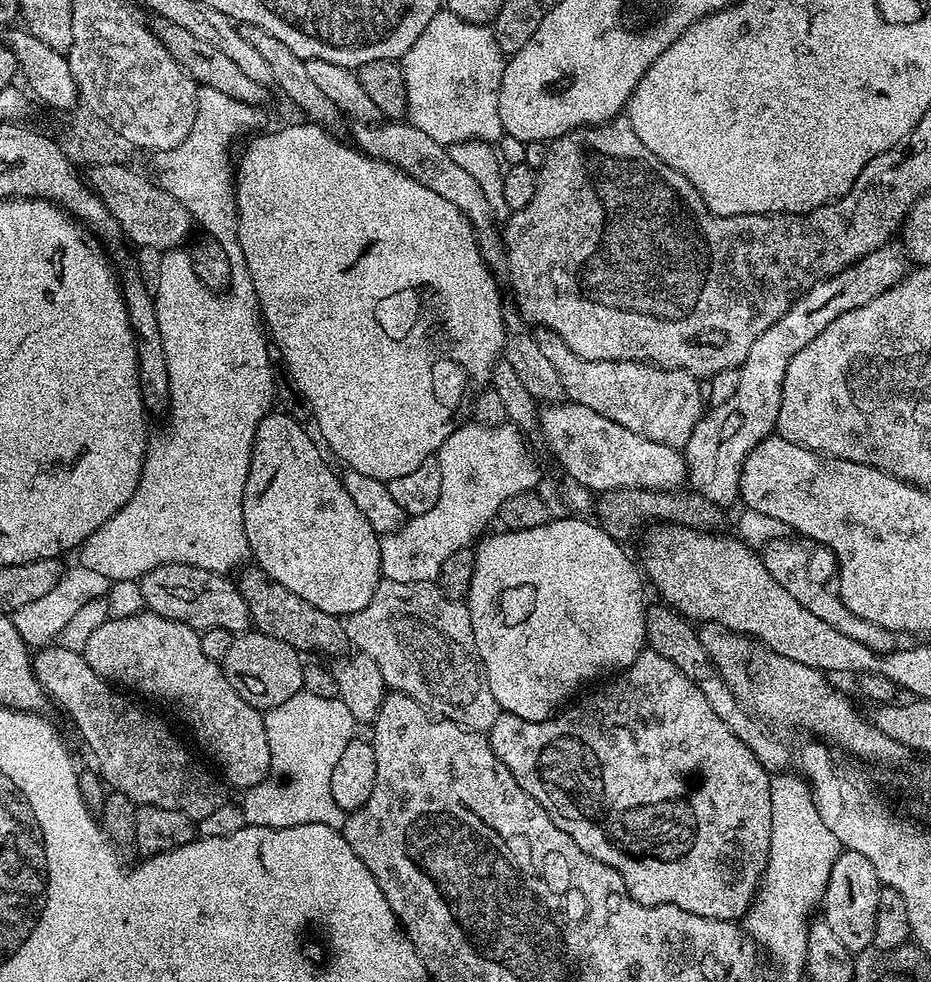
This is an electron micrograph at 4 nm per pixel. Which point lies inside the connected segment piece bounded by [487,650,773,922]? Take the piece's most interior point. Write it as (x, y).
(645, 777)

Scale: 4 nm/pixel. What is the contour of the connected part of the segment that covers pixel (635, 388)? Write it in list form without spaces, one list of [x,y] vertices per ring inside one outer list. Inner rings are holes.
[[[541,327],[535,333],[536,340],[540,343],[542,354],[550,358],[550,366],[558,370],[560,387],[566,393],[569,401],[586,406],[606,418],[610,422],[618,422],[618,426],[624,426],[634,434],[642,438],[650,438],[654,442],[662,442],[666,446],[680,450],[683,449],[684,443],[690,438],[694,426],[699,422],[702,415],[700,400],[702,404],[702,384],[697,377],[690,372],[684,372],[681,368],[662,368],[651,362],[641,362],[639,360],[587,360],[566,344],[551,329]]]

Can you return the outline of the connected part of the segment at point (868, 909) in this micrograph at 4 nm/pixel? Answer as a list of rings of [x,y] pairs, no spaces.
[[[843,851],[830,874],[828,889],[822,901],[823,923],[829,932],[853,954],[873,947],[875,916],[878,914],[881,883],[874,866],[861,853]]]

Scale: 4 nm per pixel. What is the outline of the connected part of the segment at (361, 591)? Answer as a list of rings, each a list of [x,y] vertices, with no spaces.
[[[269,411],[268,415],[263,416],[260,425],[256,428],[256,437],[252,443],[252,460],[248,464],[248,477],[242,485],[244,497],[238,512],[244,518],[246,538],[252,551],[251,559],[254,561],[255,567],[262,569],[268,575],[269,580],[286,586],[286,590],[294,590],[294,594],[298,594],[298,598],[306,598],[306,602],[310,602],[310,606],[318,606],[318,610],[331,616],[350,617],[358,610],[362,610],[362,606],[366,606],[366,602],[370,602],[370,598],[374,598],[374,590],[382,579],[380,570],[381,537],[372,529],[370,522],[366,522],[366,514],[362,514],[362,510],[358,510],[358,506],[354,506],[354,498],[350,498],[350,494],[346,494],[343,479],[332,473],[331,466],[324,461],[325,453],[323,451],[320,453],[316,449],[317,441],[315,439],[312,441],[308,437],[307,430],[294,417],[276,411]]]

